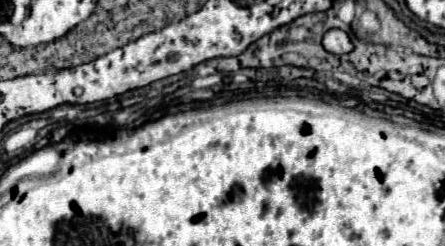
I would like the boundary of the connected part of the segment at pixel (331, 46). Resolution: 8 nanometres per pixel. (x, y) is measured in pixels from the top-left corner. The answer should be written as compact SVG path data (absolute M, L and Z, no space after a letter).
M341 29L327 31L325 37L323 37L323 47L329 53L335 53L335 55L343 55L343 53L351 53L353 51L351 37L345 31L341 31Z

